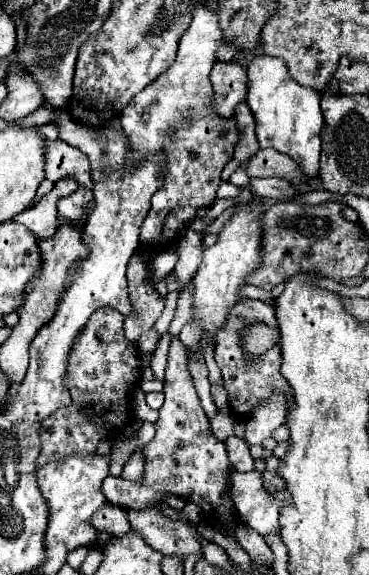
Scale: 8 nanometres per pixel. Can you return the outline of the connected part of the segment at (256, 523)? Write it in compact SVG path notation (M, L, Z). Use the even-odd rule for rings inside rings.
M256 471L232 473L232 497L240 519L260 535L280 529L278 509L282 503L290 503L288 491L278 491L276 495L262 491L262 475Z

